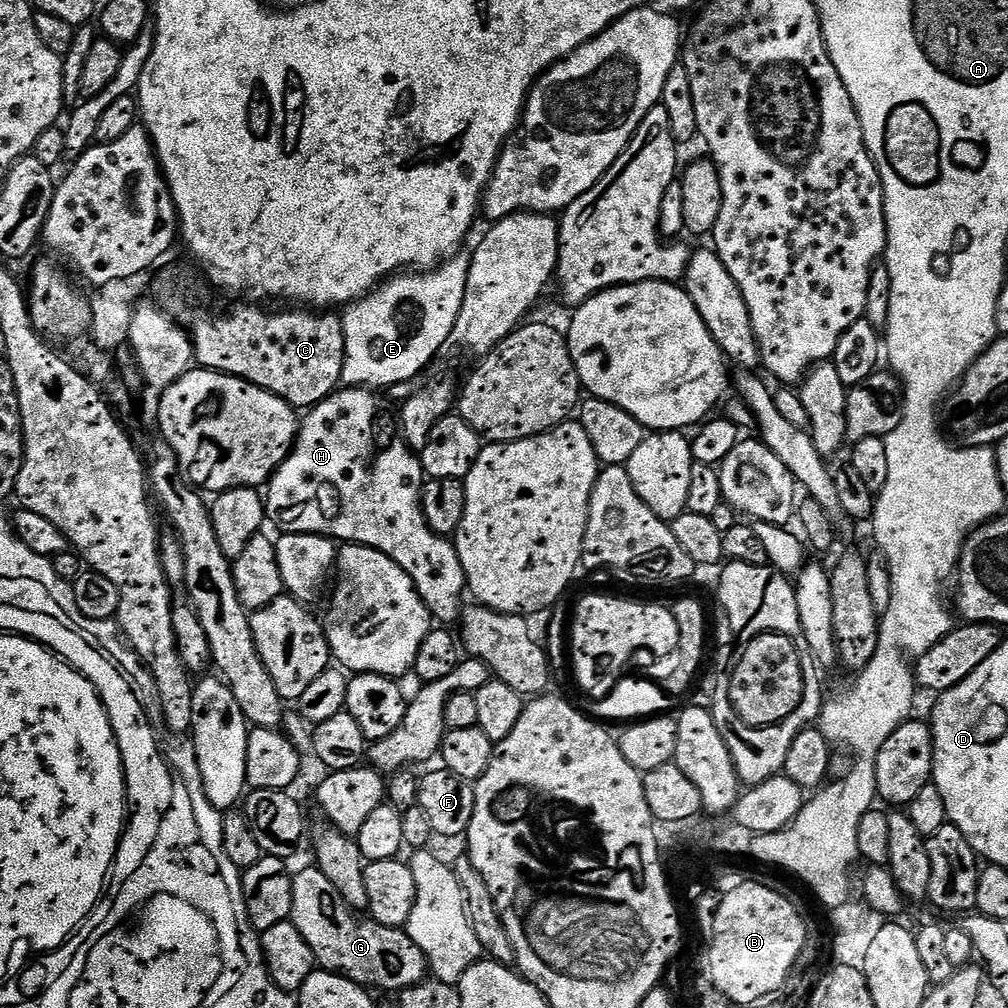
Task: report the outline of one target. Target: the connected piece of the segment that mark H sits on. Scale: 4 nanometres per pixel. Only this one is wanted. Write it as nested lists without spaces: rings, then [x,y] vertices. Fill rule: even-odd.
[[[351,386],[341,387],[339,390],[326,397],[320,404],[316,404],[313,408],[307,409],[308,416],[299,421],[298,431],[296,433],[296,443],[287,458],[280,463],[280,468],[272,479],[266,485],[266,516],[269,521],[272,520],[285,533],[300,533],[302,535],[322,535],[331,538],[336,542],[351,542],[354,544],[364,544],[368,548],[378,550],[382,554],[389,556],[398,566],[402,566],[402,570],[406,570],[406,574],[410,574],[410,578],[414,582],[414,586],[418,590],[418,594],[422,598],[422,602],[426,602],[426,606],[432,612],[433,617],[440,622],[448,622],[444,620],[452,620],[461,615],[462,603],[460,604],[460,595],[465,595],[466,585],[464,582],[464,571],[460,565],[460,559],[456,553],[456,545],[449,537],[437,536],[432,528],[426,522],[424,511],[420,509],[420,493],[424,491],[426,477],[424,468],[420,465],[420,457],[413,449],[404,443],[403,439],[398,435],[398,420],[390,409],[384,405],[383,395],[377,394],[371,388],[353,388]]]

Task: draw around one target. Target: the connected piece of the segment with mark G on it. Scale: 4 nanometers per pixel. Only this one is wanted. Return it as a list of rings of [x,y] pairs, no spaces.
[[[315,866],[304,868],[300,873],[297,871],[293,875],[290,919],[298,934],[306,938],[306,946],[310,946],[317,965],[325,972],[337,972],[339,976],[345,976],[347,980],[353,980],[358,985],[371,986],[373,989],[385,988],[393,994],[399,994],[405,988],[421,984],[429,975],[428,959],[422,954],[422,950],[418,950],[418,946],[408,937],[404,928],[387,928],[371,918],[361,918],[350,906],[346,906],[346,902],[342,902],[338,890],[330,886],[326,874],[322,874]]]

